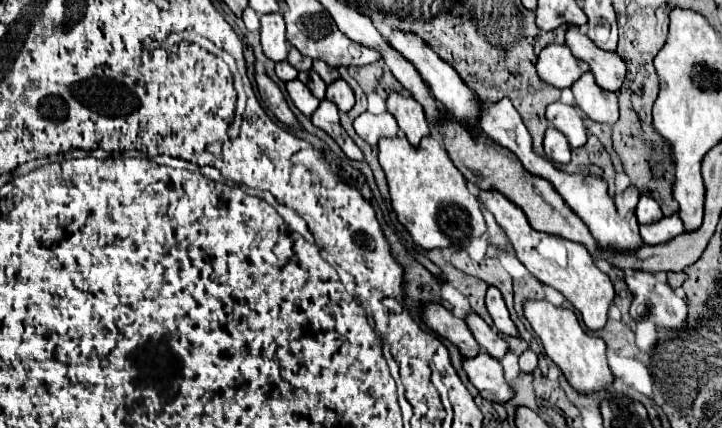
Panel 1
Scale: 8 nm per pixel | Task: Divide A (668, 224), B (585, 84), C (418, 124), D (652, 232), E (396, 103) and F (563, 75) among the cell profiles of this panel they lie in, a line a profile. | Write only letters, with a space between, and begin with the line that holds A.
A D
B
C E
F

